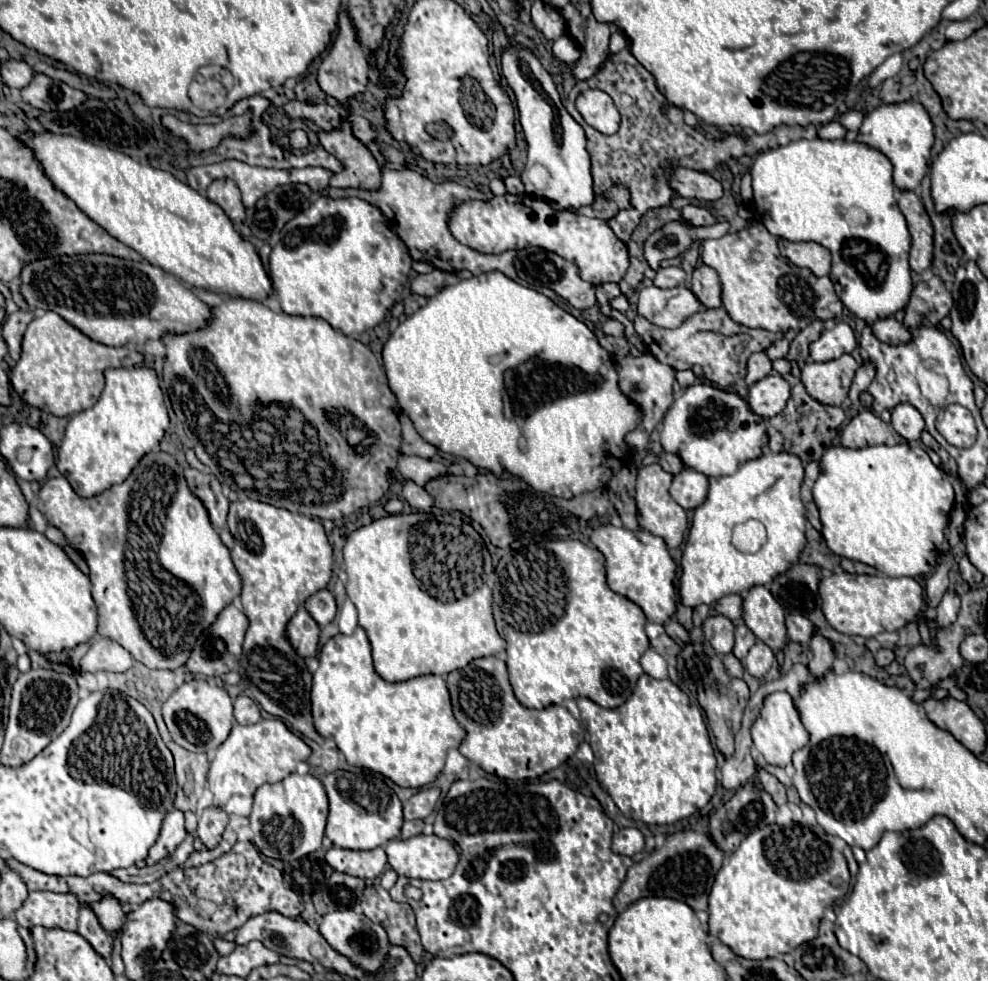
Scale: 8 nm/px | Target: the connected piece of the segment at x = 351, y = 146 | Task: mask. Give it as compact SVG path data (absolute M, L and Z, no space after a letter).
M343 123L337 131L319 133L323 149L343 163L343 171L331 177L331 187L377 191L381 185L381 167L369 149L351 135L351 127Z

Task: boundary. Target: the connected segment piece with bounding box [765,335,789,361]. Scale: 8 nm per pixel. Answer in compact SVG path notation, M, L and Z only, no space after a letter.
M781 335L781 337L777 337L775 343L769 345L769 349L767 349L765 353L767 353L769 359L773 361L773 359L779 359L779 357L785 357L787 351L789 351L789 341L787 341L787 337Z

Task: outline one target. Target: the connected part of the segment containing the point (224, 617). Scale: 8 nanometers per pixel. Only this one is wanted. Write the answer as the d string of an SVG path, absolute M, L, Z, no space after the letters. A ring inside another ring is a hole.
M235 605L225 607L225 611L221 611L217 623L213 623L213 627L209 627L209 631L205 631L205 635L201 635L201 639L197 639L197 645L191 651L187 669L191 673L203 673L209 677L221 677L229 671L237 669L239 657L241 657L241 645L243 645L243 635L249 627L249 619L245 619L243 611L239 611Z

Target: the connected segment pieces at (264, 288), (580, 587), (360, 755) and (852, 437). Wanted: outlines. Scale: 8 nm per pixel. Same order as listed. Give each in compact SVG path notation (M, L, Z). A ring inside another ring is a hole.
M39 131L39 133L25 133L25 137L21 137L19 141L25 143L25 147L35 155L37 163L41 165L49 181L61 193L65 193L71 201L75 201L75 205L85 215L89 215L97 225L101 225L109 235L113 235L127 247L135 249L151 265L165 269L167 273L179 277L187 285L203 287L215 293L239 295L255 301L261 301L271 293L271 279L265 273L263 263L253 245L247 243L233 229L231 219L221 211L221 207L211 203L207 197L199 195L187 183L175 179L171 173L153 169L151 165L141 165L125 153L95 145L85 139L77 139L73 135Z
M572 538L553 539L541 541L541 543L533 543L533 545L519 545L519 549L513 547L515 543L511 543L509 549L505 549L503 557L499 559L497 567L495 567L495 583L493 583L493 617L497 623L497 631L499 635L503 635L503 639L507 641L507 669L509 669L509 679L511 685L515 689L515 697L519 699L521 705L529 707L529 709L545 709L551 703L561 705L565 699L577 699L577 697L587 697L591 701L595 701L601 707L607 709L617 709L621 707L633 693L637 679L643 675L641 669L641 655L649 649L649 639L645 635L645 615L643 611L629 601L627 597L613 593L607 583L605 583L605 559L603 555L595 549L595 547L587 547L581 541Z
M361 627L353 635L337 635L321 649L321 665L313 675L311 711L315 729L325 739L333 739L347 763L353 767L371 769L389 777L399 787L421 789L431 785L443 771L449 749L459 747L465 739L465 729L455 721L447 683L439 675L423 675L403 683L387 683L381 679L371 661L371 643Z
M871 411L855 415L841 431L841 445L851 449L863 449L869 445L895 445L897 437L889 423L875 417Z

